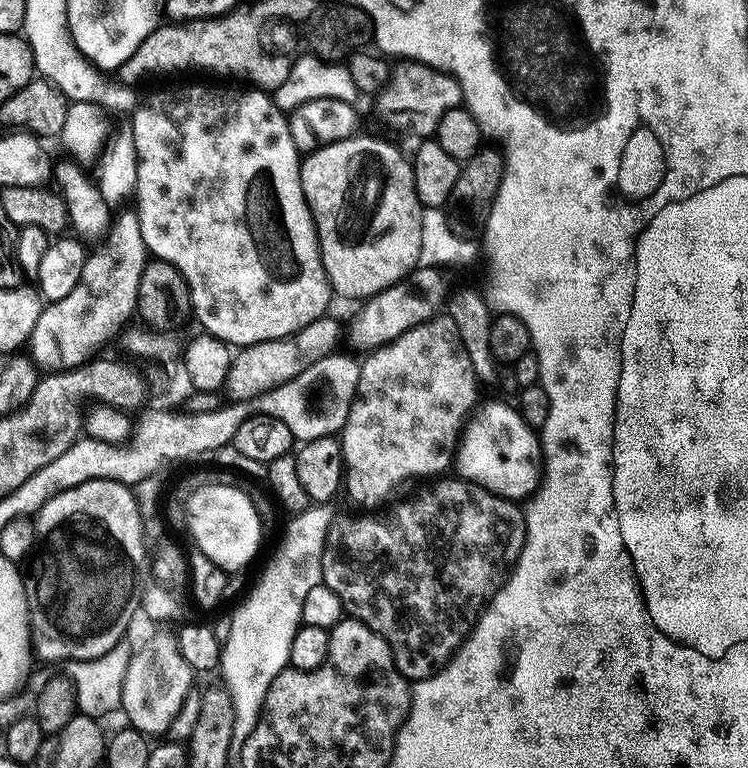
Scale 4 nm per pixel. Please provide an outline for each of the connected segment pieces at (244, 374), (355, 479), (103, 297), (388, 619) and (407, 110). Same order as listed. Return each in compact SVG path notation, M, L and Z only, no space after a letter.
M325 314L285 340L258 342L241 347L232 357L226 385L226 394L229 394L227 397L234 402L249 400L260 392L266 392L269 388L302 374L302 370L314 366L314 362L333 355L337 351L336 343L339 340L342 340L342 324L340 328L339 322L331 314Z
M433 318L427 320L425 324L414 326L410 330L406 330L398 338L394 338L388 344L383 344L380 348L373 348L367 353L368 357L363 357L360 365L360 377L358 378L358 390L354 402L350 406L350 414L344 423L343 432L339 433L338 439L342 450L344 451L344 483L343 487L348 488L348 494L356 504L361 504L364 510L376 510L380 503L395 490L399 484L405 482L412 477L432 476L437 477L444 471L449 464L453 463L454 451L456 445L462 440L462 433L465 431L466 425L469 423L470 417L473 415L476 404L476 388L478 389L478 381L474 374L474 366L470 366L470 354L466 354L466 346L462 346L462 338L458 334L458 330L454 326L454 322L450 318Z
M135 211L115 213L103 237L101 248L87 253L82 278L66 298L45 303L38 322L34 322L30 355L41 370L67 370L89 359L93 348L100 347L136 312L138 282L150 259L142 242L142 226Z
M440 478L435 481L437 483L433 486L429 492L424 492L421 496L416 496L413 500L408 500L405 504L400 504L396 509L393 510L392 513L389 514L385 520L375 520L375 515L372 514L364 514L364 517L361 520L348 520L344 524L344 528L339 528L339 526L333 527L328 534L328 542L324 549L324 553L322 554L322 574L320 575L321 581L326 585L330 590L334 590L334 594L338 594L338 598L342 602L342 606L344 607L345 613L353 620L361 620L366 626L370 626L370 630L374 630L374 634L378 634L385 640L386 643L390 646L390 650L394 654L394 662L398 666L398 670L405 678L410 682L415 682L418 680L425 680L426 678L430 678L433 676L438 669L443 668L445 664L448 663L449 660L452 659L454 653L460 649L461 644L464 643L464 640L467 639L468 636L472 635L472 628L476 624L476 620L480 617L481 612L484 611L485 604L488 603L489 600L492 599L493 594L499 591L501 587L504 585L504 581L508 579L508 573L512 571L516 560L520 556L520 551L522 550L522 546L524 545L524 535L526 534L526 526L524 525L524 508L521 507L519 503L515 500L507 500L506 498L502 498L498 494L494 494L486 490L485 488L478 488L473 484L468 483L467 481L455 478L456 480L442 480L446 478Z
M400 62L400 65L395 65L392 79L389 81L387 87L384 88L383 92L379 93L378 101L380 100L380 108L397 124L400 128L412 128L412 132L416 135L416 138L428 138L433 135L438 126L438 122L442 122L442 114L446 114L446 110L454 110L455 108L461 107L462 97L460 95L460 83L454 79L454 77L449 76L447 72L442 72L438 68L432 68L428 64L417 64L415 62Z

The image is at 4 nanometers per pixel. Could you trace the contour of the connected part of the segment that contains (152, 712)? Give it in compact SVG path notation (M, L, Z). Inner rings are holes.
M171 635L150 637L133 651L121 687L122 712L128 715L127 723L149 738L163 737L171 729L178 710L182 710L182 702L193 691L192 679L193 670L182 658L175 639Z

